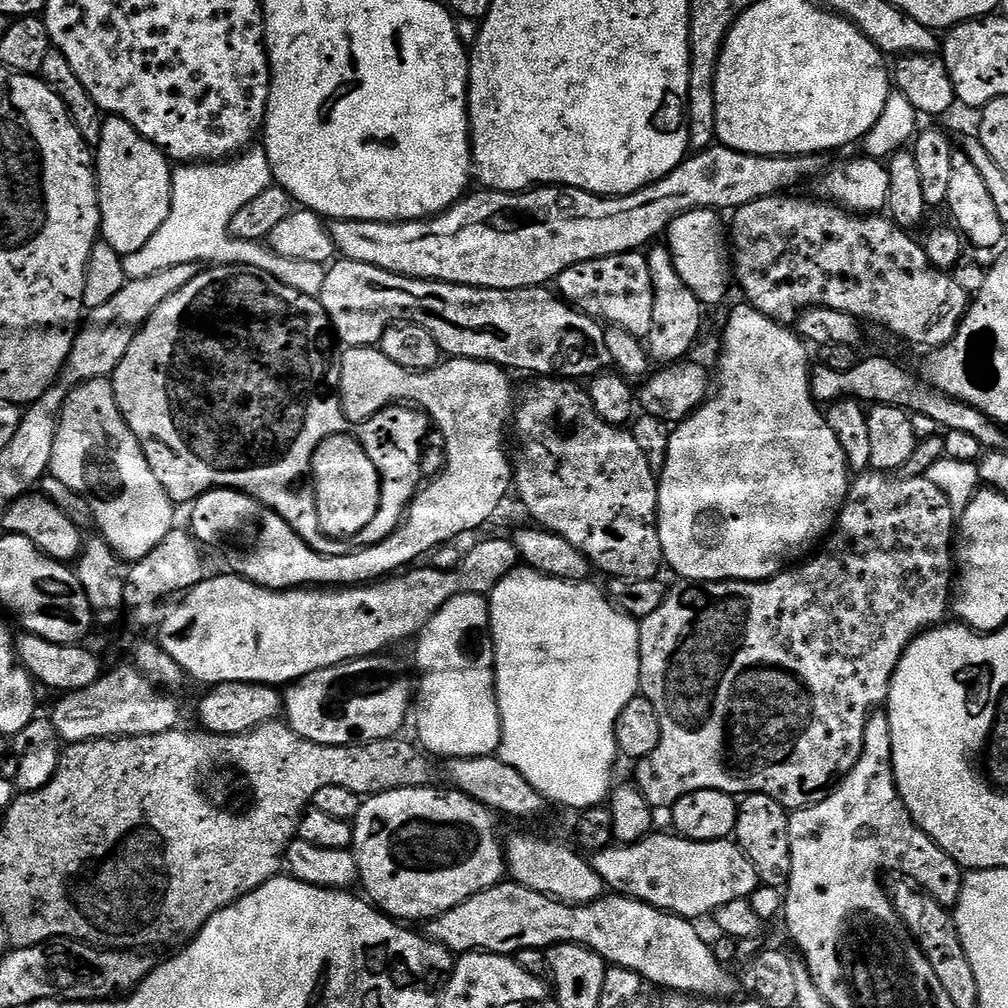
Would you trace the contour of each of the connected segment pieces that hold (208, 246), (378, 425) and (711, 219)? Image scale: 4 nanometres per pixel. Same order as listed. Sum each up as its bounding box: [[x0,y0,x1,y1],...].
[[124,146,273,280],[343,404,432,552],[666,208,734,305]]

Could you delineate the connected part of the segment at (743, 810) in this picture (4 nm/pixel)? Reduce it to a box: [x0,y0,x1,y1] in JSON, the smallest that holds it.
[734,792,790,889]

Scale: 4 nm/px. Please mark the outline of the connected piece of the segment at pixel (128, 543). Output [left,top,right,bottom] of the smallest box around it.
[50,379,177,562]

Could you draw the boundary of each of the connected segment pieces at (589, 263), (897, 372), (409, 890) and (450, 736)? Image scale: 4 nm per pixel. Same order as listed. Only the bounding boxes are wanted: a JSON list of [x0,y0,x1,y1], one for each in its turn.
[[554,251,654,338],[810,355,1005,450],[351,787,506,922],[414,594,500,760]]

